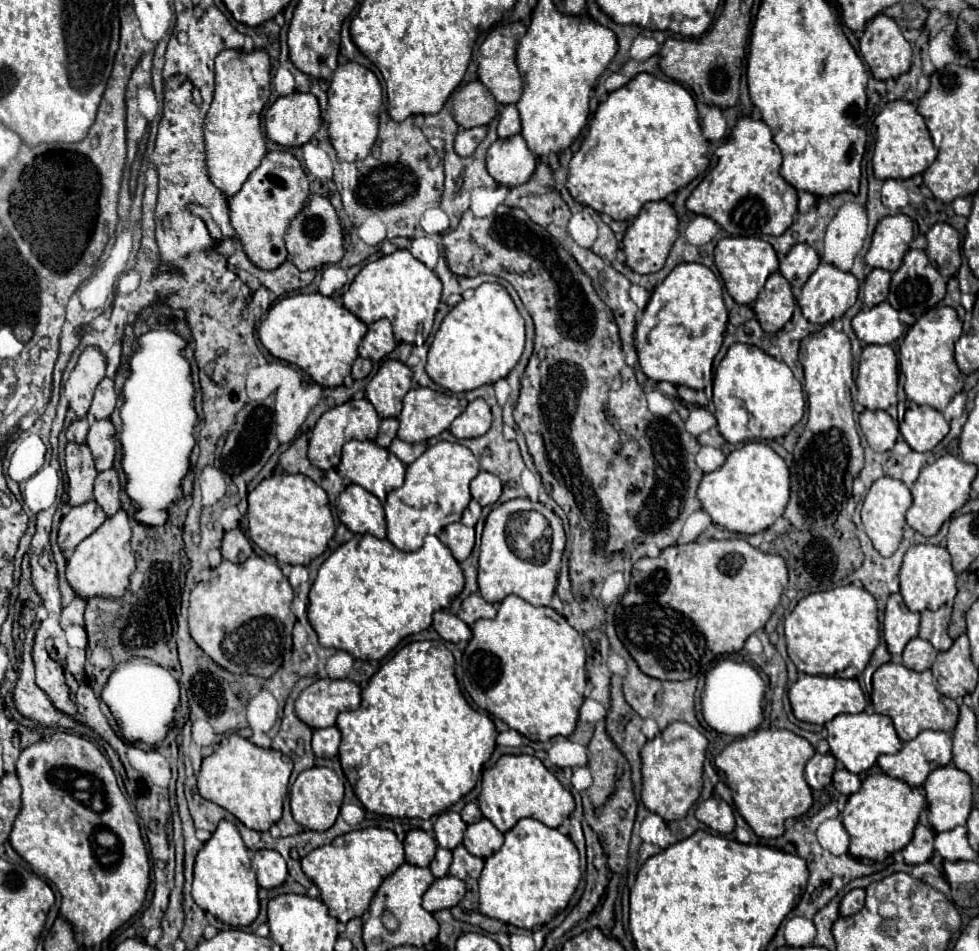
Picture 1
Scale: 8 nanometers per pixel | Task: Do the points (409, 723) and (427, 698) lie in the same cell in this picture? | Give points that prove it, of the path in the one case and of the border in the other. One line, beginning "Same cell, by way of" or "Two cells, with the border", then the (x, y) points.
Same cell, by way of (431, 723)

